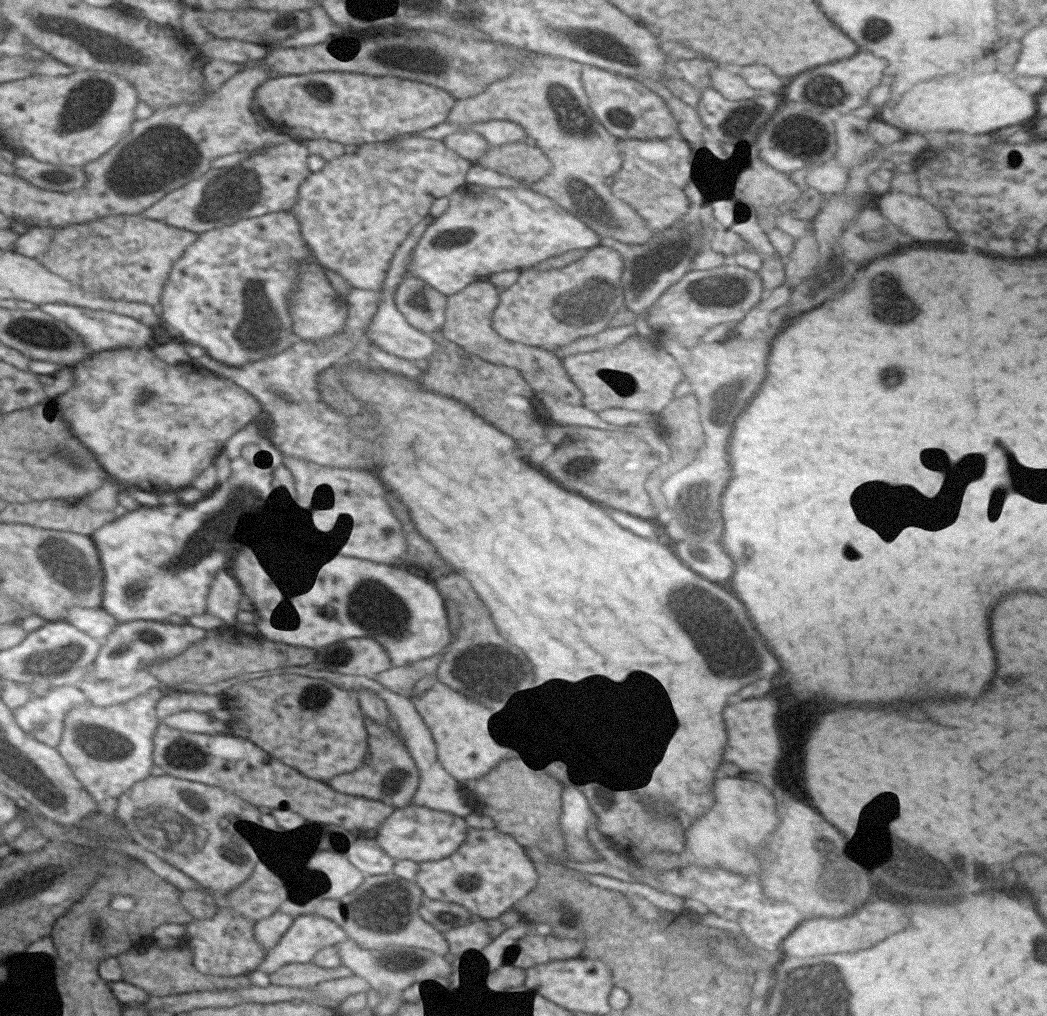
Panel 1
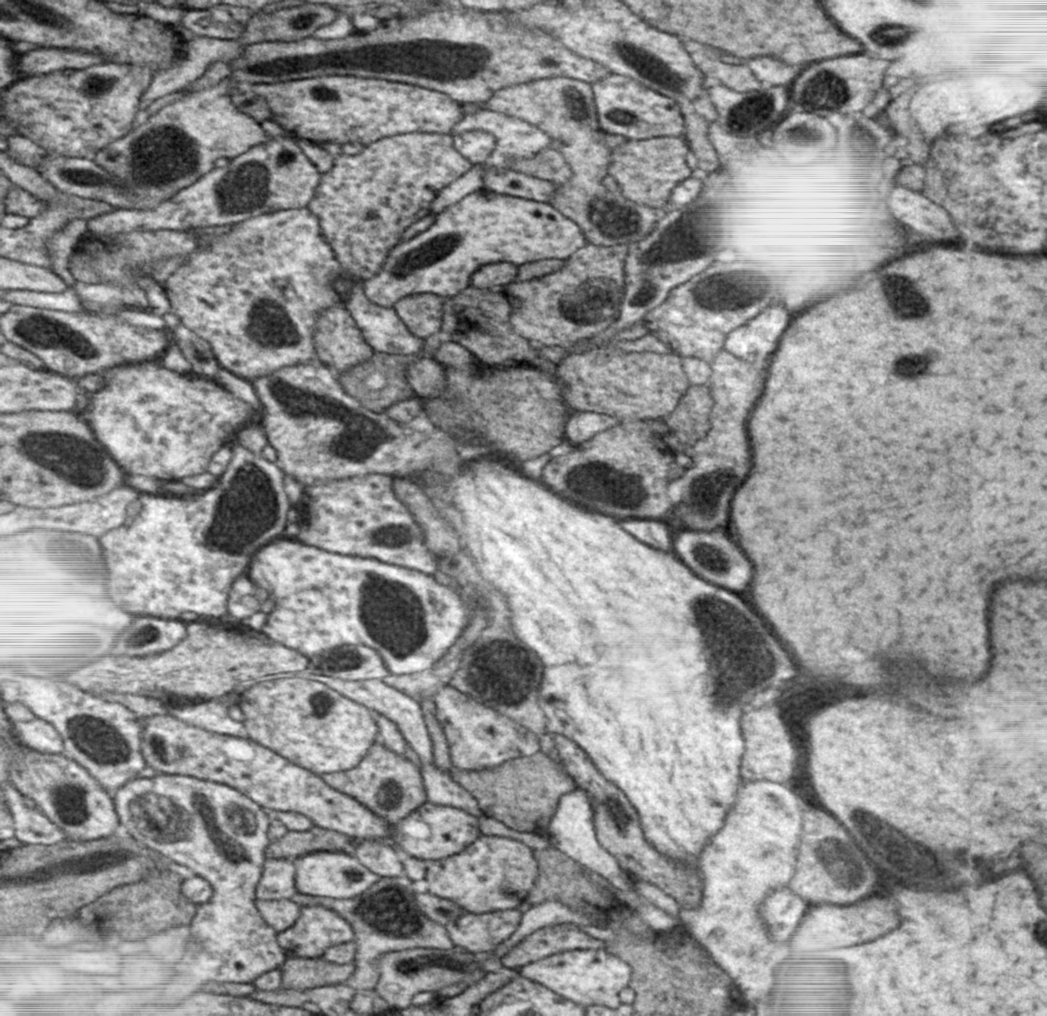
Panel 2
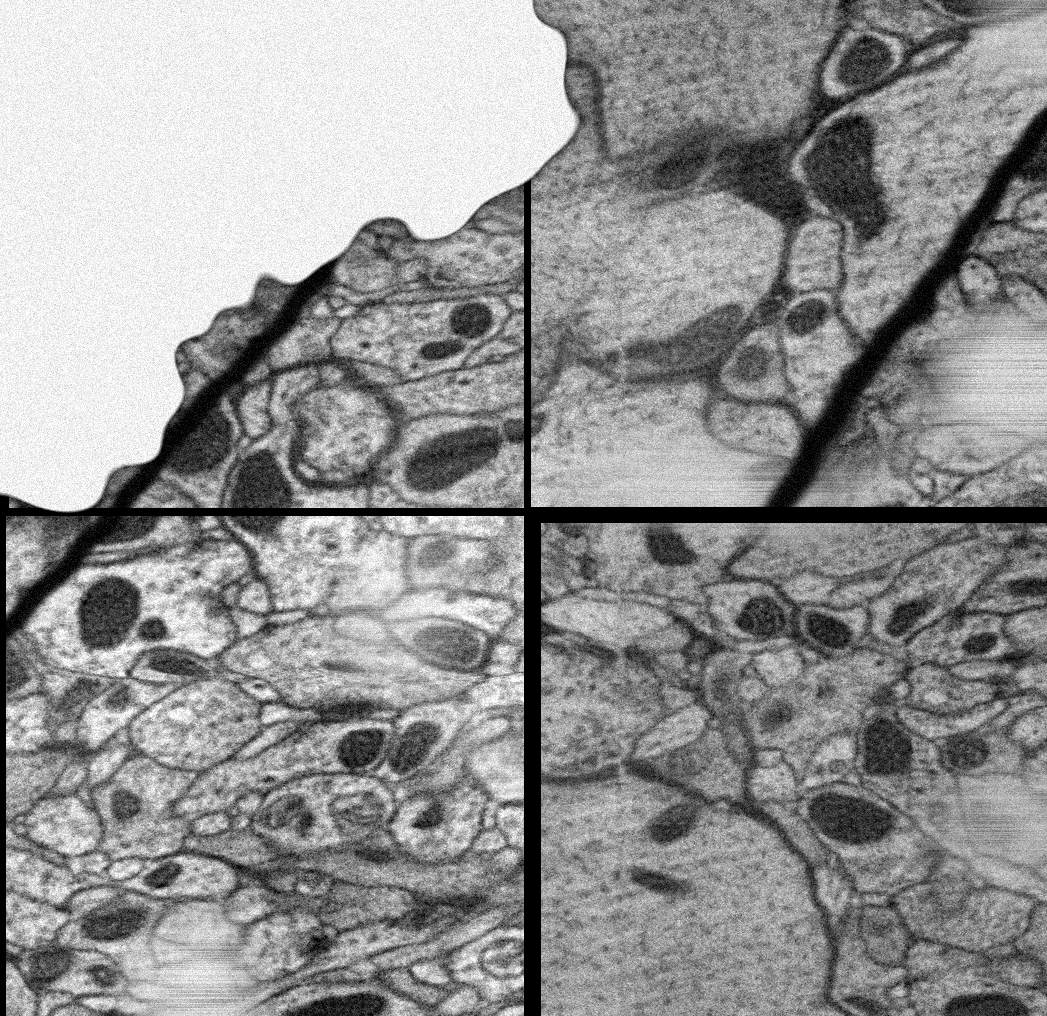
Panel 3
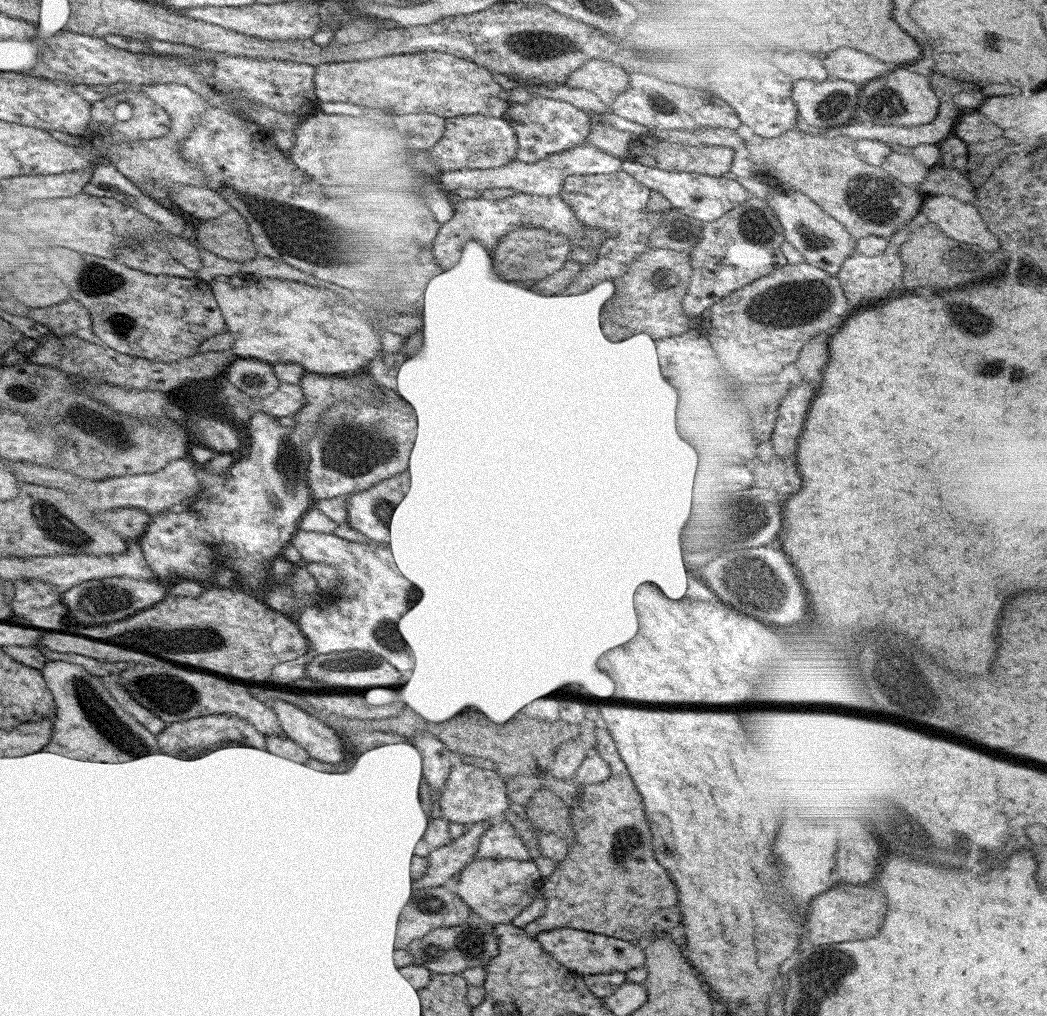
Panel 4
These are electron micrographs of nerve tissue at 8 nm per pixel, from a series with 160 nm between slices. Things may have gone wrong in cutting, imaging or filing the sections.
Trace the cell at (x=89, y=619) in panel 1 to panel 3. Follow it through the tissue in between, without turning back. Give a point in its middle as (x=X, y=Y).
(x=484, y=613)

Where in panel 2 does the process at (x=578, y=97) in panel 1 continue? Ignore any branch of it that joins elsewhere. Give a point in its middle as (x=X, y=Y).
(x=562, y=107)

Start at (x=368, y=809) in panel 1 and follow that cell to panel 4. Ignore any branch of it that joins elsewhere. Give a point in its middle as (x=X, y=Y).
(x=174, y=695)

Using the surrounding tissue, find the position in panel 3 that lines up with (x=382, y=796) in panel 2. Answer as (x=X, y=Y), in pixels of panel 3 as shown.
(x=135, y=795)

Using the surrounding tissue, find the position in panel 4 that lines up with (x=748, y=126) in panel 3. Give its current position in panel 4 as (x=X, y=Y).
(x=855, y=655)

